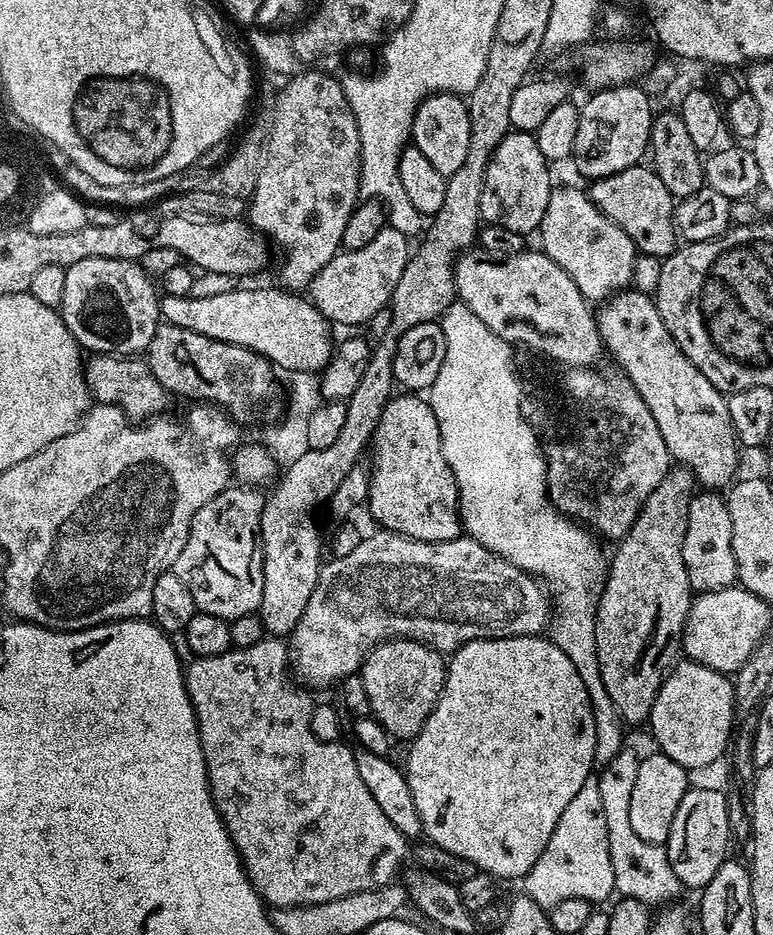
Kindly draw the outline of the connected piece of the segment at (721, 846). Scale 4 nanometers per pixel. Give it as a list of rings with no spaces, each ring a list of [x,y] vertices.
[[[689,787],[678,806],[678,814],[674,814],[674,826],[670,826],[670,838],[666,845],[670,866],[674,874],[678,874],[681,886],[703,890],[729,859],[728,844],[728,796],[716,788]]]

